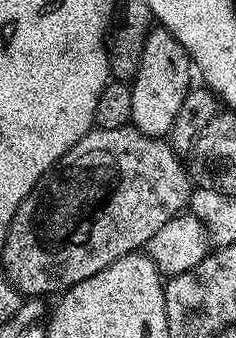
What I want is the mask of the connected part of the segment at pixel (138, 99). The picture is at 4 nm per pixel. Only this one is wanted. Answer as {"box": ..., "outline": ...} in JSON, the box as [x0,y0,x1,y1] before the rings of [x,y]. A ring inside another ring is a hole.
{"box":[130,26,192,139],"outline":[[[155,26],[148,41],[144,41],[140,69],[134,75],[130,89],[132,93],[130,123],[137,131],[151,135],[154,139],[169,136],[176,121],[176,113],[180,113],[180,105],[184,105],[184,97],[192,86],[190,71],[192,72],[192,60],[187,55],[184,45],[180,45],[180,41],[176,41],[173,33],[167,31],[165,27]]]}

